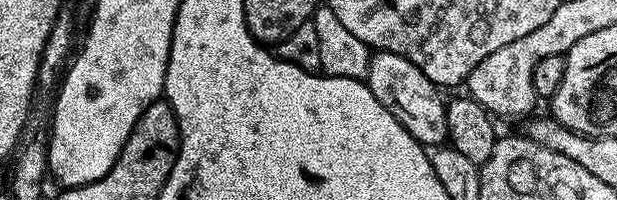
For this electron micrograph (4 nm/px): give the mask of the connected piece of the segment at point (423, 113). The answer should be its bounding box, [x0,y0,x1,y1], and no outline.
[365,52,447,147]

